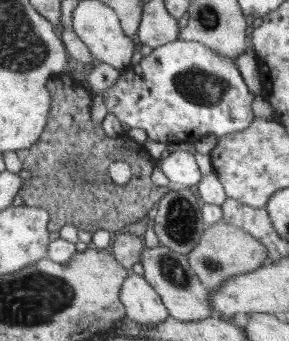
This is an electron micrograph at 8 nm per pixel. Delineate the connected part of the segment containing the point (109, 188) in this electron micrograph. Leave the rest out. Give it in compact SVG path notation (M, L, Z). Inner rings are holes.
M71 76L70 79L62 77L62 79L48 81L48 91L52 93L51 121L48 122L43 137L36 145L31 149L18 151L27 171L32 171L32 183L26 182L22 189L22 198L28 205L52 206L50 223L48 223L50 232L58 232L62 224L69 223L90 229L105 228L111 237L120 233L120 228L115 229L116 223L120 223L120 227L132 227L134 231L137 231L146 220L148 211L152 211L152 205L159 203L161 196L167 192L167 189L161 189L156 186L156 183L152 183L152 171L156 171L157 160L152 159L152 155L148 154L148 147L133 141L123 133L114 138L108 137L101 123L92 121L92 115L90 115L92 95L88 93L88 89L82 82L75 81ZM116 163L128 163L131 177L127 183L120 183L120 179L112 175L112 167L116 167Z

